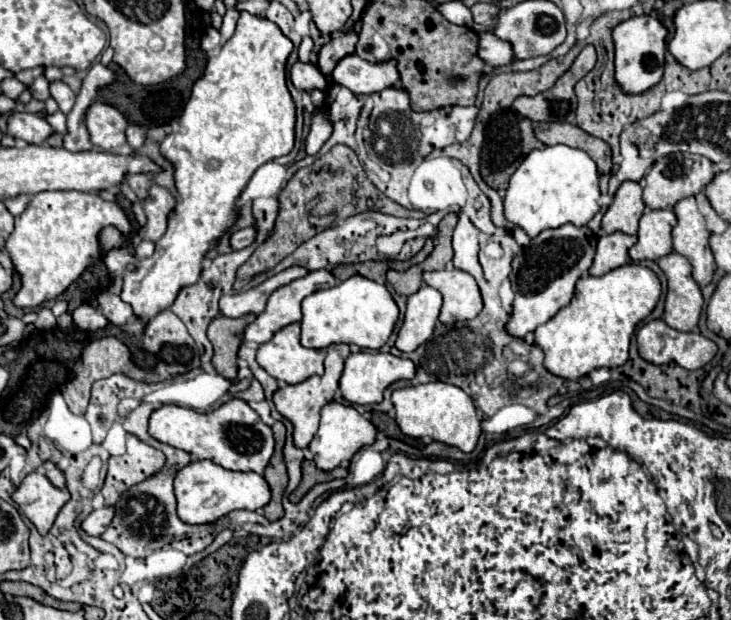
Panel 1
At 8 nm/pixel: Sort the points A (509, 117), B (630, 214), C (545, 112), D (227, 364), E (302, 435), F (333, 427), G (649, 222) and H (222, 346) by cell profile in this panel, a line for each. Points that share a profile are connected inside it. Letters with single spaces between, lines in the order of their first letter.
A
B
C
D H
E
F
G

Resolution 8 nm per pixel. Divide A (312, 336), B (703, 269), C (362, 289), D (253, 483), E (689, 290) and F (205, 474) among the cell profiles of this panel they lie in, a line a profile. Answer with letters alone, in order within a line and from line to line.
A C
B
D F
E

